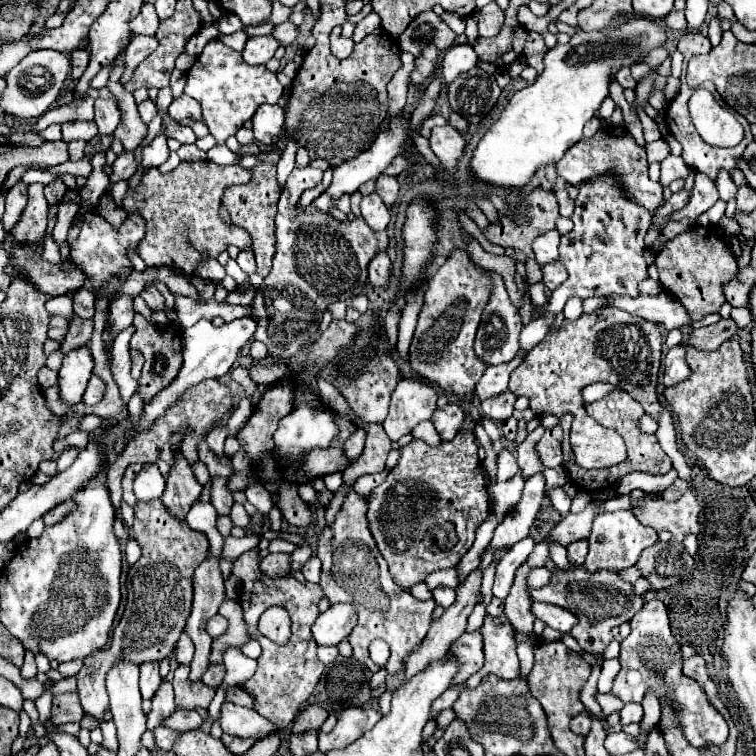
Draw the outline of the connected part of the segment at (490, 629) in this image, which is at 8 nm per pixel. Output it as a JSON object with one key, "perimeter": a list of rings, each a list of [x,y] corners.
{"perimeter":[[[487,615],[481,633],[485,635],[485,665],[478,673],[467,679],[465,682],[467,687],[469,689],[477,687],[485,675],[497,675],[501,679],[519,677],[515,631],[509,619],[505,619],[505,615],[499,617]]]}

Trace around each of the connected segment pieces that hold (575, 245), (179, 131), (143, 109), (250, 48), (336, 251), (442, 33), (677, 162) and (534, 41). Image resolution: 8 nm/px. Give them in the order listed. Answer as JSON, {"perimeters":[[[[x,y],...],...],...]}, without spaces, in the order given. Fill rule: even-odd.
{"perimeters":[[[[613,171],[597,175],[579,185],[579,195],[575,199],[575,211],[571,219],[575,227],[571,233],[561,237],[559,245],[559,259],[565,265],[569,279],[553,291],[549,303],[543,307],[543,317],[523,327],[521,349],[525,351],[531,351],[531,347],[535,347],[545,337],[569,297],[587,299],[609,293],[637,297],[637,283],[647,277],[647,265],[643,259],[643,237],[649,229],[653,213],[629,199],[625,187],[619,183]]],[[[163,111],[161,117],[163,117],[163,125],[166,125],[165,137],[167,139],[175,138],[182,144],[194,144],[196,142],[197,138],[192,129],[174,120],[168,111]]],[[[145,101],[145,103],[141,103],[141,105],[139,105],[139,115],[141,115],[143,123],[145,123],[145,125],[149,125],[149,123],[151,123],[151,119],[157,115],[155,103],[153,103],[153,101]]],[[[249,37],[245,43],[245,49],[241,51],[247,65],[263,65],[269,59],[273,59],[275,49],[279,47],[279,41],[269,37]]],[[[311,165],[295,167],[287,179],[287,185],[279,197],[279,211],[275,217],[275,235],[277,235],[277,253],[273,257],[271,273],[265,277],[263,285],[257,289],[253,305],[243,309],[241,305],[231,305],[227,301],[207,301],[195,303],[193,299],[177,297],[175,311],[183,327],[191,327],[197,319],[223,317],[233,321],[237,317],[253,317],[257,321],[255,339],[263,341],[269,349],[269,355],[275,363],[285,363],[305,367],[307,355],[305,345],[313,341],[311,335],[317,333],[317,323],[333,301],[351,301],[355,295],[363,293],[367,283],[367,265],[377,251],[385,251],[389,239],[387,233],[373,231],[363,219],[339,223],[335,217],[319,213],[315,209],[297,211],[299,195],[321,183],[323,171]],[[297,179],[297,185],[295,185]]],[[[427,11],[417,15],[409,23],[409,27],[397,39],[397,43],[401,51],[407,51],[419,57],[427,45],[435,45],[439,51],[449,49],[455,37],[457,35],[443,23],[441,17],[437,17],[433,11]]],[[[669,155],[665,161],[661,161],[661,185],[669,185],[675,179],[685,179],[691,173],[691,169],[685,165],[683,157]]],[[[529,31],[529,43],[525,45],[525,61],[537,69],[537,73],[543,71],[543,57],[549,51],[549,47],[545,45],[543,37],[535,31]]]]}

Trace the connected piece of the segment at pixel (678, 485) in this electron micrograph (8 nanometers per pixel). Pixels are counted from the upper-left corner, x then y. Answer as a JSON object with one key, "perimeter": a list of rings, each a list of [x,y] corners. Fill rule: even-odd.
{"perimeter":[[[677,479],[677,481],[675,481],[675,483],[673,483],[673,485],[671,485],[671,487],[669,487],[669,489],[667,489],[663,495],[661,495],[661,499],[675,501],[675,499],[677,499],[677,497],[683,493],[683,489],[685,489],[685,487],[687,487],[687,485],[685,485],[681,479]]]}

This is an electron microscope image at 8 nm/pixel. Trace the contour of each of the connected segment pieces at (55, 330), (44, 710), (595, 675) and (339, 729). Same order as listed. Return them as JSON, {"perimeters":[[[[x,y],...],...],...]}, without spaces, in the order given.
{"perimeters":[[[[51,317],[49,321],[49,337],[57,343],[63,343],[65,341],[65,335],[67,335],[67,329],[69,329],[69,321],[63,319],[63,317]]],[[[45,683],[45,691],[43,691],[43,695],[35,701],[35,703],[37,703],[37,711],[39,713],[39,721],[41,721],[41,725],[45,725],[45,719],[49,719],[51,715],[51,707],[53,707],[53,703],[51,703],[51,699],[53,699],[53,695],[51,695],[51,687],[53,687],[53,683]]],[[[592,666],[592,672],[591,677],[589,677],[589,681],[585,683],[585,687],[581,689],[581,701],[583,701],[583,705],[595,715],[595,717],[598,717],[605,729],[605,731],[608,731],[608,722],[606,719],[602,718],[602,709],[599,706],[599,703],[596,701],[596,694],[598,692],[597,684],[599,680],[599,676],[601,674],[601,667],[600,666]]],[[[349,707],[343,709],[337,715],[337,725],[333,727],[331,733],[319,733],[319,751],[333,751],[333,749],[343,749],[351,743],[355,743],[361,735],[365,735],[373,725],[381,719],[383,715],[375,709],[359,709],[359,707]]]]}

